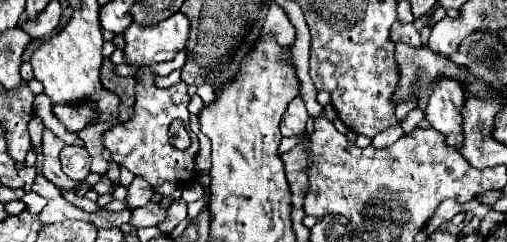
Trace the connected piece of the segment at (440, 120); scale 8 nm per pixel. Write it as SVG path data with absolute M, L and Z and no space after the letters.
M440 77L434 83L428 107L426 107L426 119L430 125L440 131L446 137L446 143L450 147L456 147L462 143L462 103L464 103L464 91L458 79L454 77Z

